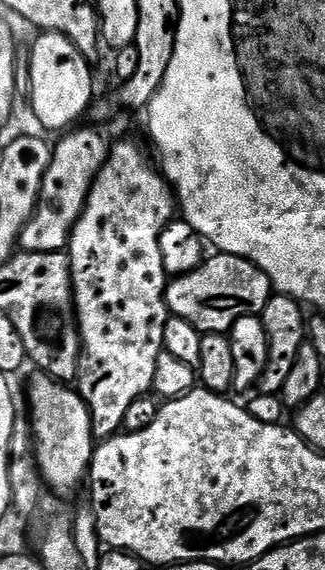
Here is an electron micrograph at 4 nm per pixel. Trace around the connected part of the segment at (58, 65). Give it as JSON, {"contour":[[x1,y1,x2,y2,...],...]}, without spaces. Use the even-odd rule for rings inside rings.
{"contour":[[41,32,36,40,30,45,28,55,30,59,30,102,32,101,32,113,36,116,36,121,44,129,67,130,75,126,80,116,89,112,93,104,92,97,92,69,89,58,83,57,74,47,74,43,69,37,63,37,61,33]]}

